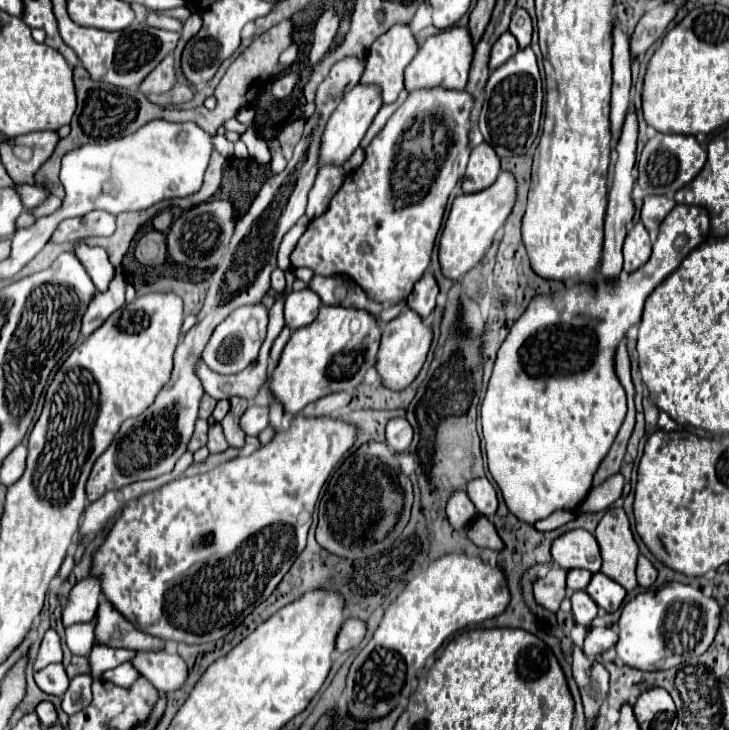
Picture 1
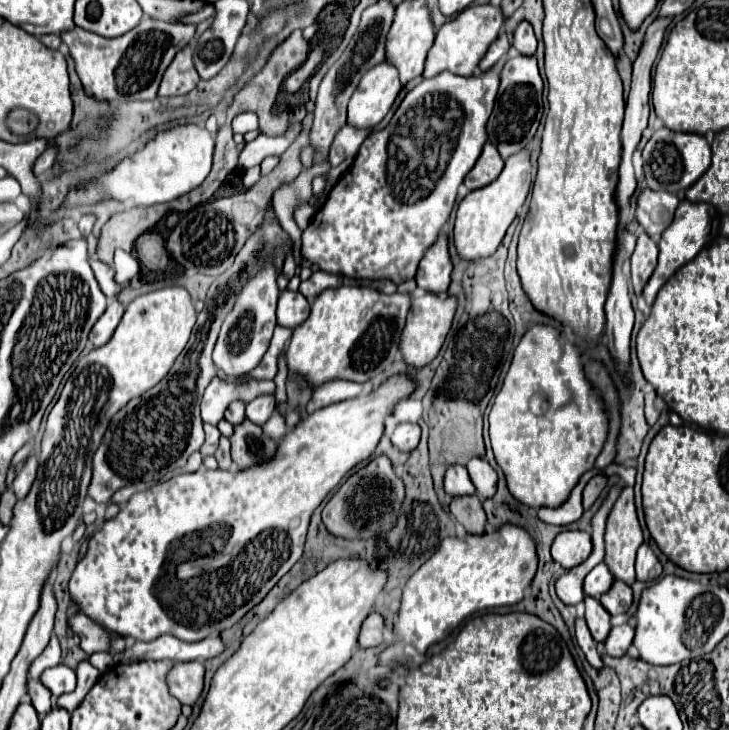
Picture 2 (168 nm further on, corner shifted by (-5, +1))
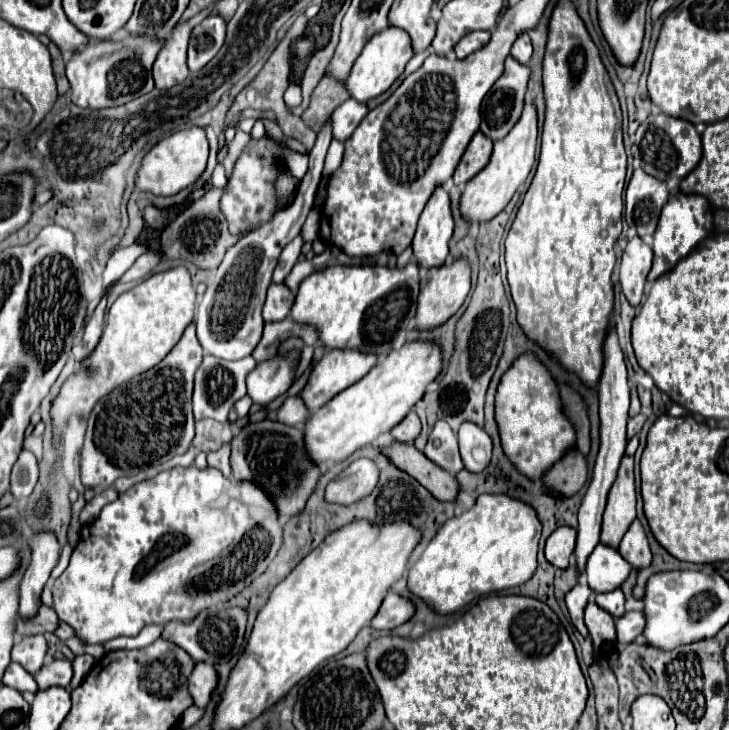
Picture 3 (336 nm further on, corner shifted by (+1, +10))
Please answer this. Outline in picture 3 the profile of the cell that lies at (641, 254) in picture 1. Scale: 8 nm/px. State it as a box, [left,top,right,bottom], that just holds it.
[620,236,652,306]

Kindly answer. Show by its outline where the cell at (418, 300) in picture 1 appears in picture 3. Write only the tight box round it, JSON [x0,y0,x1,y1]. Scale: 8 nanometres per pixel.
[414,186,454,268]

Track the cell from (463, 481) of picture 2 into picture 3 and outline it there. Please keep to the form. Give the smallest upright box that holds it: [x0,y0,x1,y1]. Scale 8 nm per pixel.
[424,420,462,474]

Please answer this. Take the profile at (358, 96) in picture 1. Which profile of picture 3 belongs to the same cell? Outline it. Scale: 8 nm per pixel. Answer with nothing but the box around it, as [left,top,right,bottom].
[346,26,414,102]

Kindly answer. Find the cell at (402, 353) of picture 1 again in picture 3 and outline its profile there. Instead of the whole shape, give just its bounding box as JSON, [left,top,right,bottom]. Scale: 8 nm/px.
[416,258,470,328]

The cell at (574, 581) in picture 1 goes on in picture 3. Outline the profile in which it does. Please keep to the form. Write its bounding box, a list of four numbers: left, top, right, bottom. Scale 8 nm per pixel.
[586,544,632,592]

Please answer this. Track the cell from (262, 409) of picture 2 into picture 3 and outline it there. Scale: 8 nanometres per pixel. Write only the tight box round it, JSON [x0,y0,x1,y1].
[246,350,298,404]

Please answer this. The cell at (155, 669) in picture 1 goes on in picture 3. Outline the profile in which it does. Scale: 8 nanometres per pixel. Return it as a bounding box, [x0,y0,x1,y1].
[188,662,218,708]

